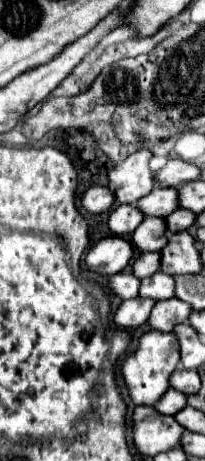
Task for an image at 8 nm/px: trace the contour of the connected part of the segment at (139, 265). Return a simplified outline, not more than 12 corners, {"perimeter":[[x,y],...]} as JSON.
{"perimeter":[[143,252],[133,262],[133,276],[143,278],[159,270],[159,252]]}

